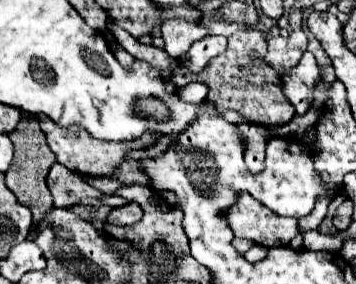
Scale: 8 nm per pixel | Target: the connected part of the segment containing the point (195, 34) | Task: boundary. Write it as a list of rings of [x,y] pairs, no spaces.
[[[176,17],[176,19],[166,19],[162,23],[162,35],[166,41],[164,51],[172,59],[180,61],[186,55],[186,51],[190,49],[190,45],[200,41],[202,37],[206,37],[208,31],[206,31],[206,27],[202,27],[200,21],[186,21],[186,19]]]

